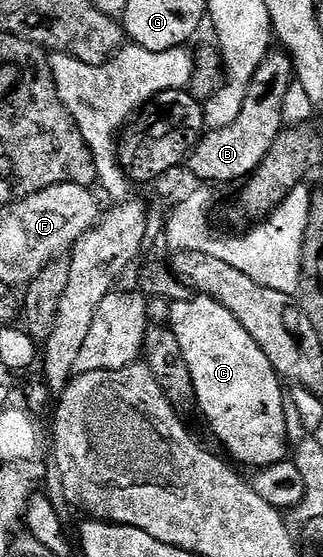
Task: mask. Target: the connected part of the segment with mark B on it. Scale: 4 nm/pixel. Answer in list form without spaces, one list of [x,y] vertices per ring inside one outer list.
[[[283,50],[269,51],[268,57],[254,74],[248,87],[248,99],[242,106],[242,114],[225,128],[213,128],[205,131],[196,147],[188,153],[186,168],[197,181],[208,186],[232,184],[235,180],[247,181],[254,170],[270,154],[270,146],[285,131],[282,102],[286,102],[286,90],[294,82],[292,58]]]

